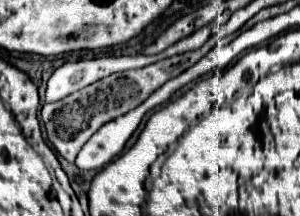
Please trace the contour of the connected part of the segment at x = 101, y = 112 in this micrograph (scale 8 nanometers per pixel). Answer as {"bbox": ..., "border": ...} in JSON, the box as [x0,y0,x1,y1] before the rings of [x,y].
{"bbox":[42,53,188,163],"border":[[[188,53],[184,55],[176,55],[176,57],[168,57],[162,59],[150,67],[142,67],[142,69],[134,69],[134,71],[122,71],[122,73],[114,73],[94,85],[88,85],[86,89],[80,89],[78,93],[72,93],[66,97],[66,101],[56,101],[56,103],[48,103],[42,107],[42,121],[48,133],[50,143],[54,145],[54,149],[68,161],[74,163],[78,151],[82,149],[82,145],[108,121],[136,109],[140,103],[144,103],[158,87],[162,87],[166,81],[178,77],[180,73],[184,73],[184,69],[188,69]]]}

